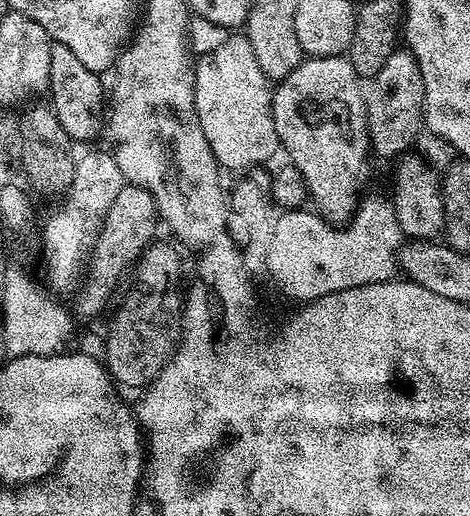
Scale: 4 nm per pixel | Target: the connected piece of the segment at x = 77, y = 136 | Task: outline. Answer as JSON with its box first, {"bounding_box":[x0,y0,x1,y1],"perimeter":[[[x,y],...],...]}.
{"bounding_box":[49,43,105,141],"perimeter":[[[52,43],[49,54],[49,93],[51,102],[55,106],[58,127],[63,128],[71,141],[95,140],[99,131],[105,128],[105,92],[100,73],[89,70],[81,58],[69,46]]]}

